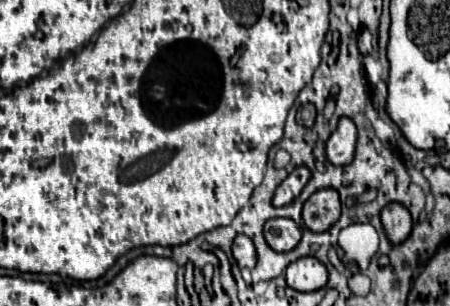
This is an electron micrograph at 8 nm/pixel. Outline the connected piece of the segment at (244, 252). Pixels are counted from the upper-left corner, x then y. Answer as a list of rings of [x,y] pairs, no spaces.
[[[237,235],[233,241],[233,257],[237,261],[237,265],[243,269],[253,269],[257,263],[257,253],[255,253],[255,245],[247,235]]]

